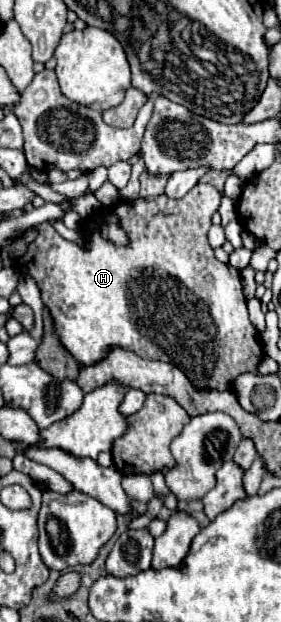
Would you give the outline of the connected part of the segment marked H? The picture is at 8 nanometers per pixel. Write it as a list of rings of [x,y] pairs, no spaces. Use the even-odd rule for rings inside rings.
[[[199,183],[195,185],[185,197],[181,197],[181,201],[169,201],[169,197],[165,195],[159,195],[159,197],[153,197],[149,201],[143,201],[143,199],[135,199],[135,201],[125,201],[125,203],[119,203],[119,205],[113,205],[109,207],[109,213],[101,213],[101,217],[93,219],[91,221],[91,235],[87,237],[85,245],[77,245],[77,243],[71,243],[67,239],[63,239],[51,223],[41,223],[37,225],[37,239],[33,241],[33,245],[29,245],[29,251],[17,259],[17,271],[31,271],[33,269],[33,279],[37,281],[39,289],[41,289],[41,299],[43,299],[43,305],[51,311],[53,315],[53,321],[55,321],[55,329],[57,329],[57,335],[61,339],[61,343],[65,345],[65,349],[69,349],[69,353],[73,353],[73,357],[79,361],[79,365],[83,367],[89,367],[89,365],[97,365],[99,361],[103,361],[109,351],[113,347],[121,347],[121,349],[127,349],[127,351],[133,351],[135,355],[143,357],[143,359],[149,359],[149,361],[165,361],[165,363],[171,363],[171,365],[177,365],[187,377],[189,381],[193,383],[193,387],[197,389],[207,389],[207,391],[227,391],[227,389],[233,389],[233,381],[241,375],[241,373],[257,373],[257,367],[259,367],[259,361],[263,359],[263,347],[261,343],[257,341],[257,329],[251,325],[249,321],[249,313],[247,313],[247,301],[243,297],[243,291],[241,291],[241,275],[235,267],[231,267],[229,263],[221,263],[215,259],[213,255],[213,249],[211,245],[207,243],[207,231],[211,227],[211,217],[213,213],[219,209],[219,203],[221,203],[221,193],[211,187],[211,185],[205,185],[205,183]],[[103,223],[117,223],[121,225],[127,235],[131,237],[131,243],[127,247],[115,247],[113,243],[101,239],[101,225]]]

